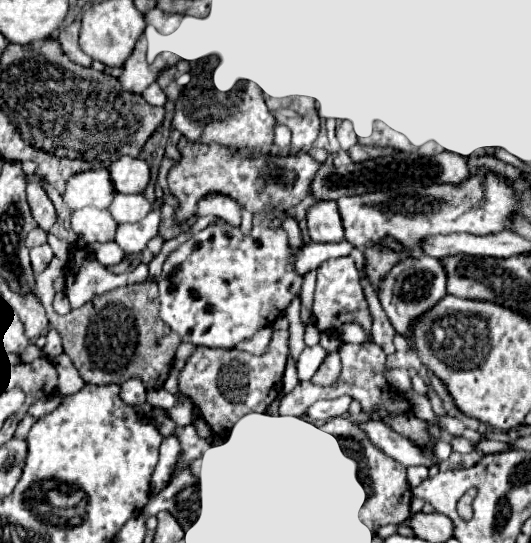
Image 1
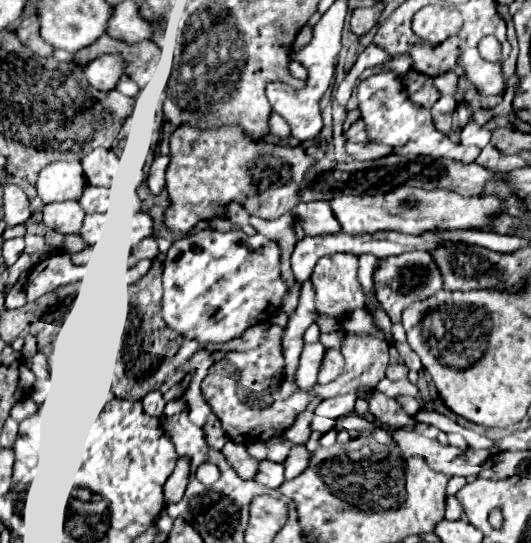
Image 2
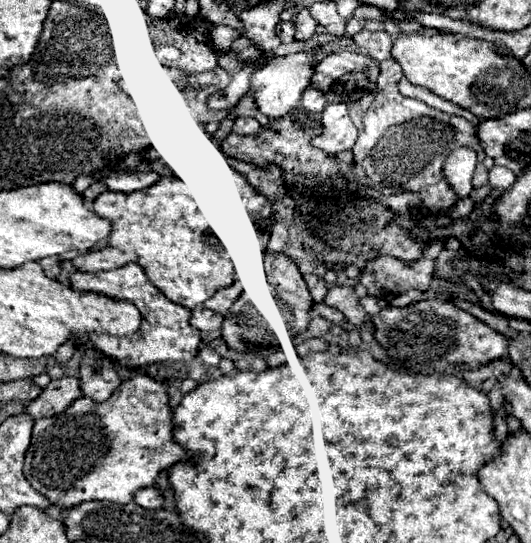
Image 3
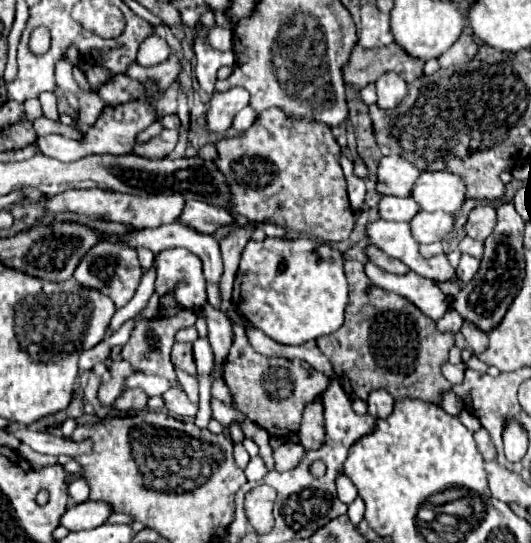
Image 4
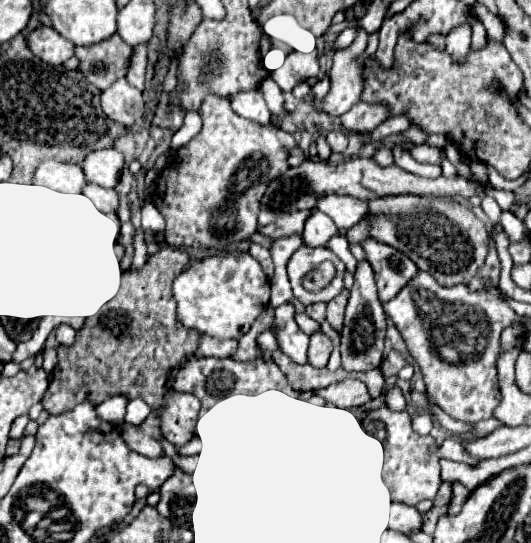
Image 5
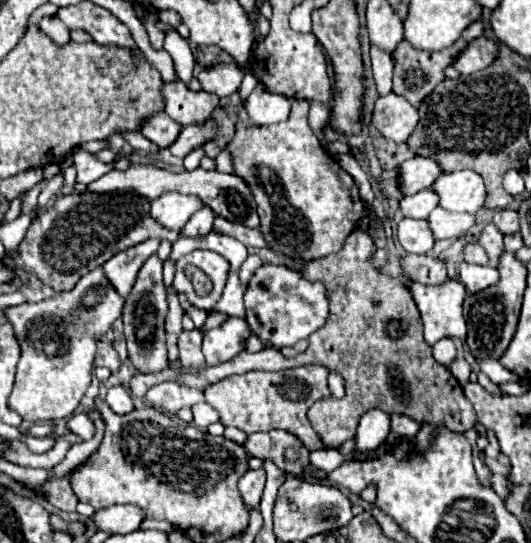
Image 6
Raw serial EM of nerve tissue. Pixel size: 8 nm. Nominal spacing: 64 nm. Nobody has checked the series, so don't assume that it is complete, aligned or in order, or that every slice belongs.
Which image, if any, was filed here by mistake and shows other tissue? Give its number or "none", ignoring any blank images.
3

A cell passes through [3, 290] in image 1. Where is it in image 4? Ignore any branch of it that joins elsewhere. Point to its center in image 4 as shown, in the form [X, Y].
[476, 341]

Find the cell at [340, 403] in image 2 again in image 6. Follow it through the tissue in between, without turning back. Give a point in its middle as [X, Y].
[204, 416]

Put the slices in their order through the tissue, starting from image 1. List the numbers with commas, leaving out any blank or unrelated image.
1, 2, 4, 5, 6

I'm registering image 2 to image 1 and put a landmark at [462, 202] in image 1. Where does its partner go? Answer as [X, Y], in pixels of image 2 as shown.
[470, 200]

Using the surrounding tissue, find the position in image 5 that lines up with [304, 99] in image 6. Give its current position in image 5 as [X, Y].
[210, 92]

